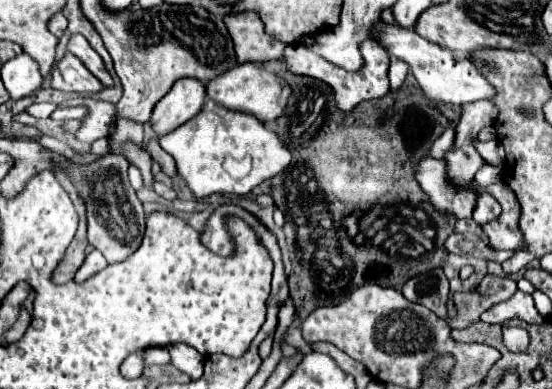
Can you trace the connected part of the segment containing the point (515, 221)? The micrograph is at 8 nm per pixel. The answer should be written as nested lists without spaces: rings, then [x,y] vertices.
[[[499,181],[488,186],[486,192],[500,203],[501,215],[493,222],[481,224],[483,232],[487,234],[489,246],[495,250],[517,250],[523,248],[523,235],[519,230],[519,214],[521,208],[517,206],[517,198],[505,182]]]

